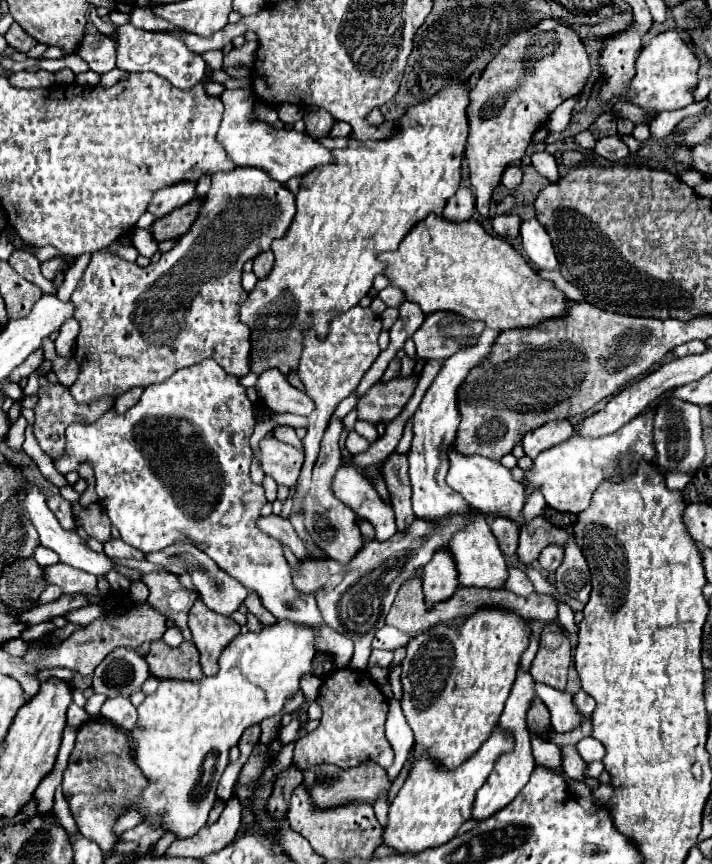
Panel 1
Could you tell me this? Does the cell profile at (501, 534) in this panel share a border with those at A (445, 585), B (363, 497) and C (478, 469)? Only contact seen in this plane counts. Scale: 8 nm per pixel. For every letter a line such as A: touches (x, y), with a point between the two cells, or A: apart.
A: apart
B: apart
C: touches (507, 519)

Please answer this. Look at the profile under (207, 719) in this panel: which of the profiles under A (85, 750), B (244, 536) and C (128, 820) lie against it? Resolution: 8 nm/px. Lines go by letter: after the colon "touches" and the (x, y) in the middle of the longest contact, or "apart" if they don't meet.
A: touches (141, 773)
B: touches (303, 626)
C: touches (136, 812)

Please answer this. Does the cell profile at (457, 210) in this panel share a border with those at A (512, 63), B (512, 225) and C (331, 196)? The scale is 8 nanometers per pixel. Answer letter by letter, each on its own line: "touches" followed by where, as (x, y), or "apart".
A: touches (474, 200)
B: apart
C: touches (448, 199)

